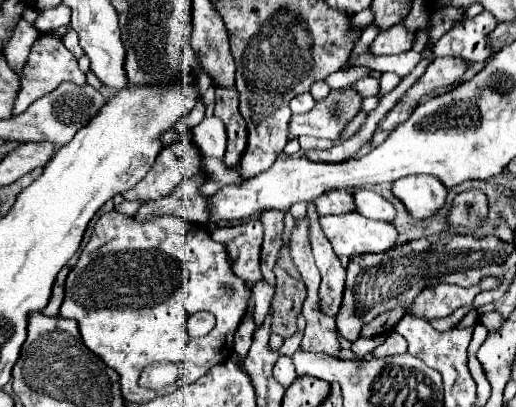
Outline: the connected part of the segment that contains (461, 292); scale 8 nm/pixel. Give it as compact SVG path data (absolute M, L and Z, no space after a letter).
M482 278L482 284L476 284L472 288L438 284L438 286L428 288L416 296L410 314L426 318L426 320L444 318L444 316L452 314L456 308L468 306L476 294L480 294L484 290L494 290L494 286L496 286L496 282L486 280L486 278Z

